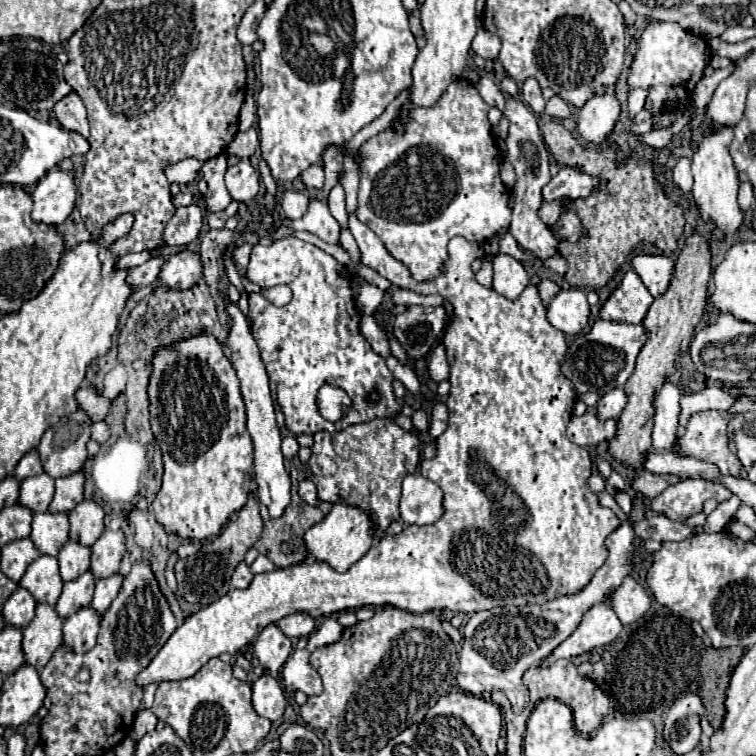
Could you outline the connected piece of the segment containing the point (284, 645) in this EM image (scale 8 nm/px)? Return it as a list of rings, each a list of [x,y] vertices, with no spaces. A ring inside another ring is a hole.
[[[269,623],[257,637],[253,645],[253,653],[257,661],[271,671],[273,677],[277,677],[281,665],[287,661],[291,655],[293,645],[291,639],[277,627],[277,623]]]

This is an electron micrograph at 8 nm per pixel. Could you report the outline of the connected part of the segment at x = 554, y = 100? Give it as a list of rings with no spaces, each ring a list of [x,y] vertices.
[[[555,95],[555,97],[551,97],[551,99],[547,101],[545,113],[547,113],[549,117],[557,119],[557,121],[563,121],[563,119],[567,119],[567,117],[571,115],[571,107],[569,107],[561,97]]]

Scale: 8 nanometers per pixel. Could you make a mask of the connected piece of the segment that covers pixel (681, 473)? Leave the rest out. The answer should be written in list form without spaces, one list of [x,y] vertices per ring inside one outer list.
[[[649,453],[645,459],[645,469],[651,473],[671,473],[677,477],[701,477],[701,479],[717,479],[719,471],[715,465],[693,459],[693,457],[683,457],[677,453]]]

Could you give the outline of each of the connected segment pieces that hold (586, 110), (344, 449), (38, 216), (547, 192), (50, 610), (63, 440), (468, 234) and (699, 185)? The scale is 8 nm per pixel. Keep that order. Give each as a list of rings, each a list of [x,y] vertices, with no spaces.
[[[607,89],[603,97],[591,97],[577,115],[579,137],[593,145],[603,145],[619,119],[619,101],[615,93]]]
[[[383,417],[351,425],[337,433],[317,431],[313,437],[313,455],[307,461],[305,473],[317,485],[321,501],[349,503],[371,511],[379,531],[385,531],[389,523],[399,519],[401,481],[415,473],[419,463],[421,443],[415,433],[405,433],[395,417]]]
[[[51,169],[41,177],[31,193],[33,211],[31,219],[45,225],[61,225],[75,207],[73,175],[61,169]]]
[[[561,167],[559,173],[543,189],[543,197],[547,201],[559,197],[569,197],[569,199],[589,197],[599,187],[599,183],[601,179],[597,179],[597,175],[589,175],[577,167]]]
[[[39,603],[35,619],[23,629],[25,663],[41,671],[61,643],[63,617],[57,615],[55,607],[49,607],[49,603]]]
[[[77,409],[45,431],[37,447],[45,473],[57,479],[83,467],[87,459],[87,441],[91,439],[91,425],[93,421],[89,415]]]
[[[457,79],[435,107],[413,109],[413,119],[405,125],[405,133],[403,127],[401,131],[383,131],[359,149],[363,161],[357,219],[385,243],[385,249],[401,261],[419,283],[431,281],[445,271],[449,239],[463,237],[467,241],[485,243],[511,223],[509,189],[499,179],[501,155],[487,119],[489,109],[491,107],[467,79]]]
[[[721,127],[711,135],[703,135],[699,141],[699,149],[693,155],[691,169],[693,169],[693,199],[699,209],[699,217],[705,225],[713,225],[709,235],[713,243],[725,241],[727,235],[733,235],[743,225],[743,211],[737,205],[737,189],[739,189],[739,175],[735,163],[729,155],[729,145],[733,139],[733,127]]]

